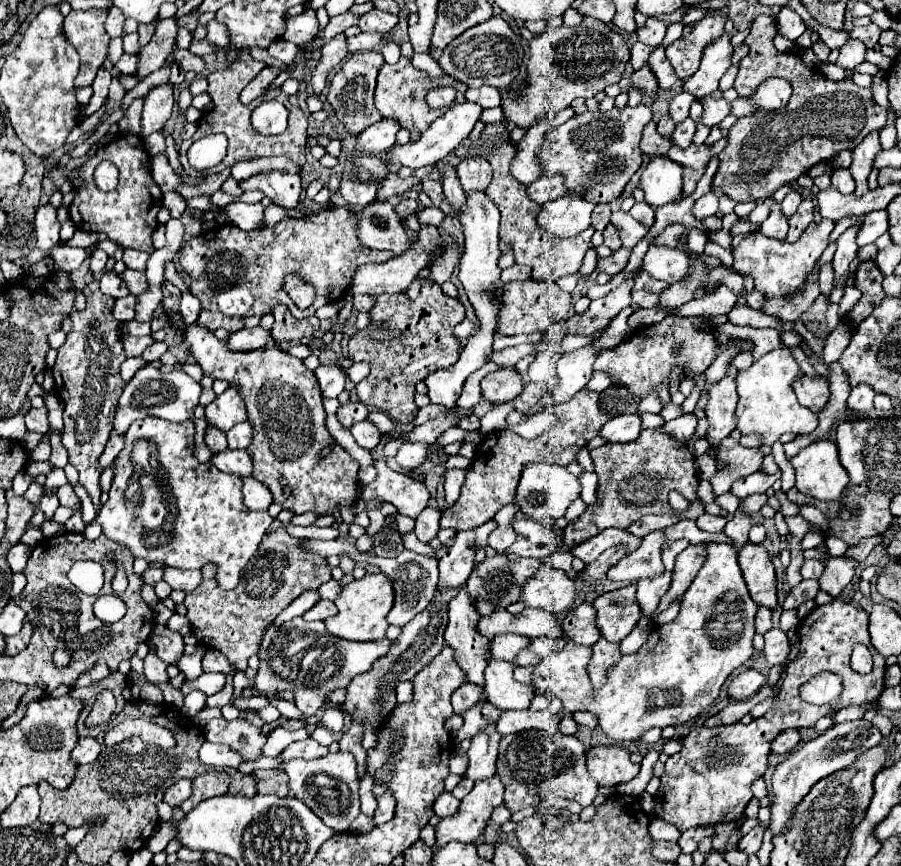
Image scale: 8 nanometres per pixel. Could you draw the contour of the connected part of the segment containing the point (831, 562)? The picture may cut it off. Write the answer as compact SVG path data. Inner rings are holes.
M824 544L820 550L825 555L826 567L819 579L819 585L829 595L837 597L845 589L845 585L851 582L859 563L844 557L831 557Z

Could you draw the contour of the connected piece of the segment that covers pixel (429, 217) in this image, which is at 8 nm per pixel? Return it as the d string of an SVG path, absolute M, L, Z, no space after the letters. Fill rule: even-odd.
M429 207L429 209L423 209L421 213L417 213L417 221L421 225L435 225L435 227L439 227L443 217L445 217L443 211L437 209L437 207Z

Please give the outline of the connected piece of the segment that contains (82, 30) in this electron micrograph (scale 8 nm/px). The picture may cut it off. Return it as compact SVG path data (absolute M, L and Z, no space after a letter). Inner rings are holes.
M105 9L71 11L65 17L65 35L69 43L79 51L81 61L75 87L91 86L99 67L105 63L109 35L103 27L107 19Z

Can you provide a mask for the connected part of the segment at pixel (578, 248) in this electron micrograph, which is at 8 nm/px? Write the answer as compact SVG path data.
M503 139L499 145L495 145L495 149L489 155L489 163L493 167L493 181L487 187L487 195L493 199L493 203L499 207L501 211L501 227L499 227L499 249L503 253L513 251L515 261L519 265L529 265L535 273L535 277L543 279L543 281L557 281L559 277L577 273L583 257L587 253L587 249L593 247L591 237L593 237L593 227L589 227L587 231L571 237L571 239L551 239L551 235L547 235L547 231L539 231L539 225L535 223L535 215L541 211L541 205L531 203L527 199L525 187L515 181L509 173L511 161L515 157L517 147L509 143L509 139Z

